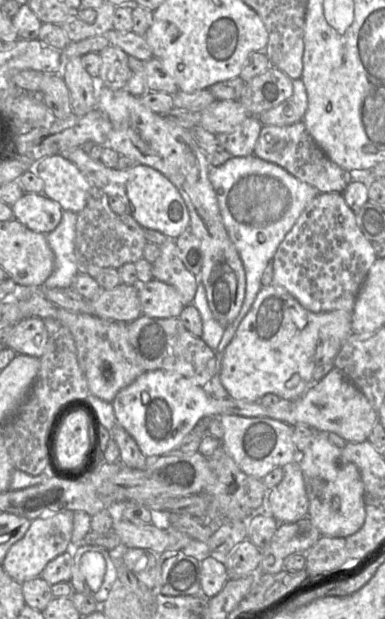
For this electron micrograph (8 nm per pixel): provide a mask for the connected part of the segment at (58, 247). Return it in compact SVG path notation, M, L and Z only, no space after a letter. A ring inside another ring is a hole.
M63 210L62 219L58 226L46 235L48 244L55 257L54 269L48 279L44 282L45 288L68 288L78 274L75 258L77 213Z

